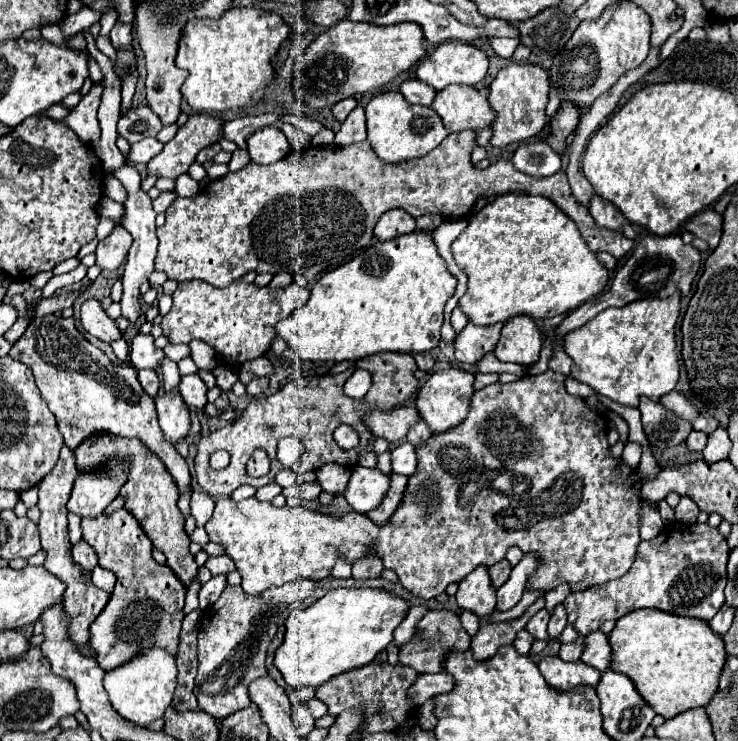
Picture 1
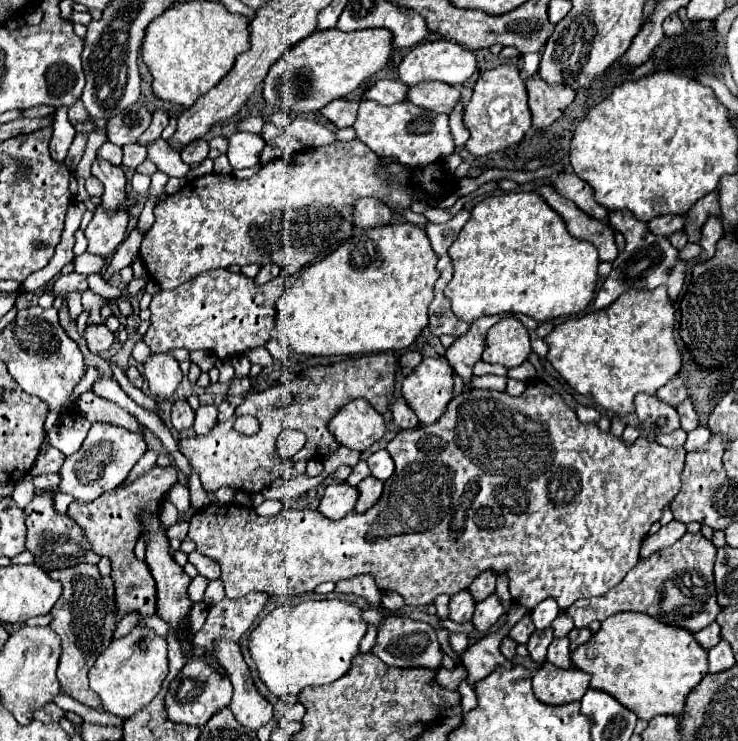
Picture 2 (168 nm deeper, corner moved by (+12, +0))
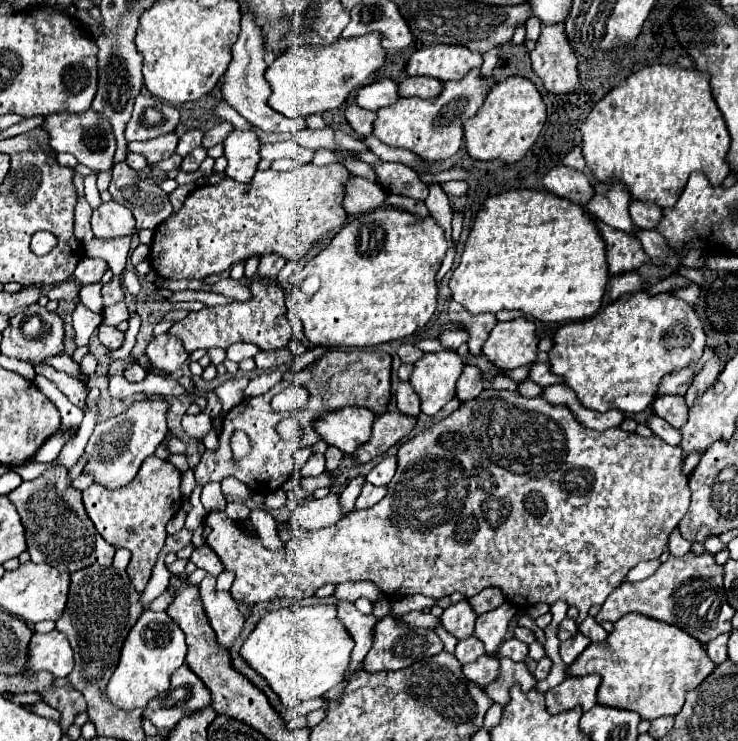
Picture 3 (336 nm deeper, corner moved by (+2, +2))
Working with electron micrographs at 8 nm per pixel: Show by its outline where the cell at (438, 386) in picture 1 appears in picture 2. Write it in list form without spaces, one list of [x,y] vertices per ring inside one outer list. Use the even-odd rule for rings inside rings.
[[[444,356],[424,358],[402,382],[402,396],[416,412],[420,424],[436,422],[452,400],[454,372]]]

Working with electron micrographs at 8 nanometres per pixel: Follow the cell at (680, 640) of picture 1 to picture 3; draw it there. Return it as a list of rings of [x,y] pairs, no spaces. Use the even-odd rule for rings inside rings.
[[[626,614],[618,622],[614,622],[614,630],[608,634],[608,638],[604,642],[592,642],[576,658],[576,662],[572,666],[568,666],[568,672],[572,676],[600,674],[602,676],[602,684],[598,688],[600,704],[634,710],[646,720],[656,720],[660,716],[676,716],[684,706],[686,692],[694,690],[714,668],[716,668],[716,664],[710,662],[704,646],[690,634],[682,632],[678,626],[658,622],[658,620],[646,618],[642,614]]]

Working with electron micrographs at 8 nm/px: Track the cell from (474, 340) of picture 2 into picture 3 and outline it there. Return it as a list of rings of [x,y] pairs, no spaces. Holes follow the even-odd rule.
[[[466,364],[458,382],[456,382],[456,396],[466,402],[466,400],[472,400],[476,398],[484,388],[484,380],[482,380],[482,372],[476,368],[476,366],[470,366]]]

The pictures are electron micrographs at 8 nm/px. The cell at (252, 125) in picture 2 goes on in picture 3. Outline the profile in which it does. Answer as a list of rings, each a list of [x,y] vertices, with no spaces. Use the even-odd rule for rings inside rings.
[[[220,122],[218,126],[214,126],[212,130],[206,132],[206,136],[202,140],[202,146],[212,148],[216,144],[222,144],[226,140],[226,134],[230,134],[230,130],[234,130],[234,126],[230,122]]]

